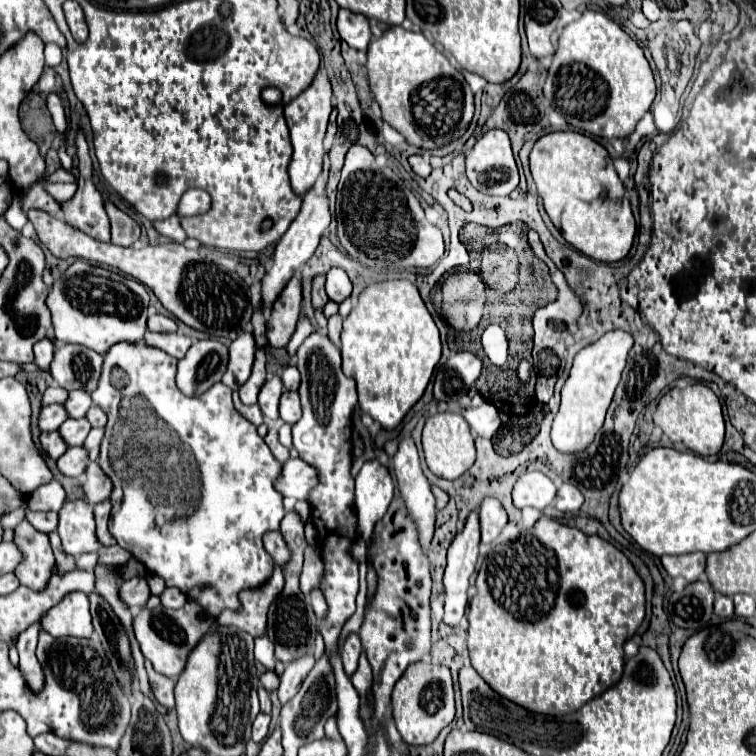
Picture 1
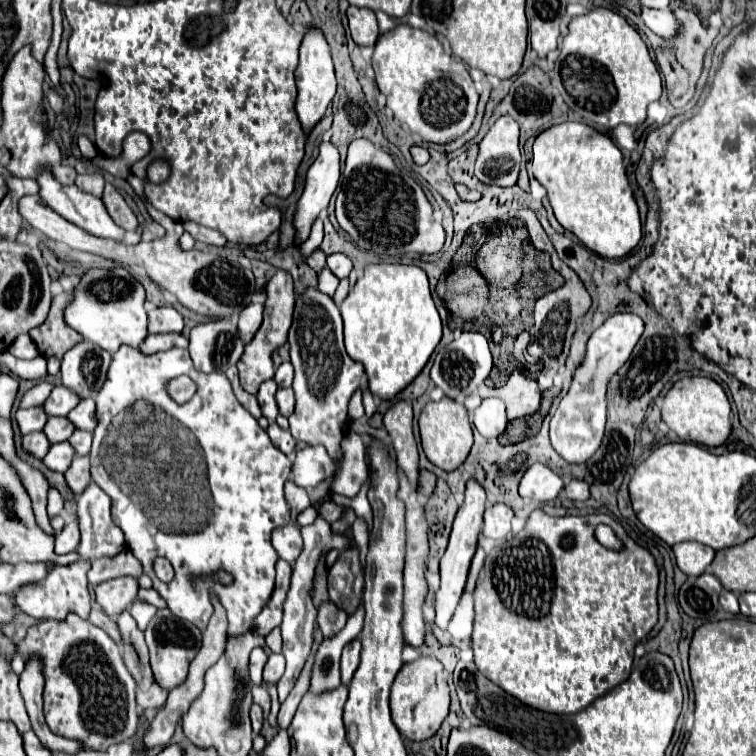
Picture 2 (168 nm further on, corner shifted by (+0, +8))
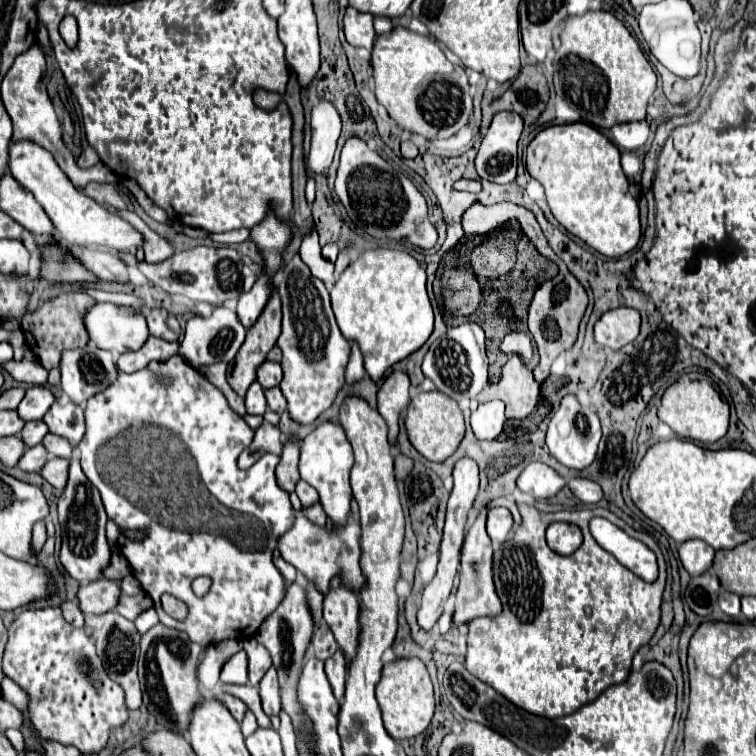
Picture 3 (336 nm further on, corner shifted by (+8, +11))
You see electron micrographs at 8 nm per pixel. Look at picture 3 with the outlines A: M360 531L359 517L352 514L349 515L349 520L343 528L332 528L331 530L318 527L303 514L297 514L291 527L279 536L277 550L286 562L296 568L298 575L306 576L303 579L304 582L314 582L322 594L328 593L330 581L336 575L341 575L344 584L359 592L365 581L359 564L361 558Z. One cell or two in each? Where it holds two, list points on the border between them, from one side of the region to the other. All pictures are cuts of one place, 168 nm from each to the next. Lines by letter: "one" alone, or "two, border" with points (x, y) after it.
A: one

